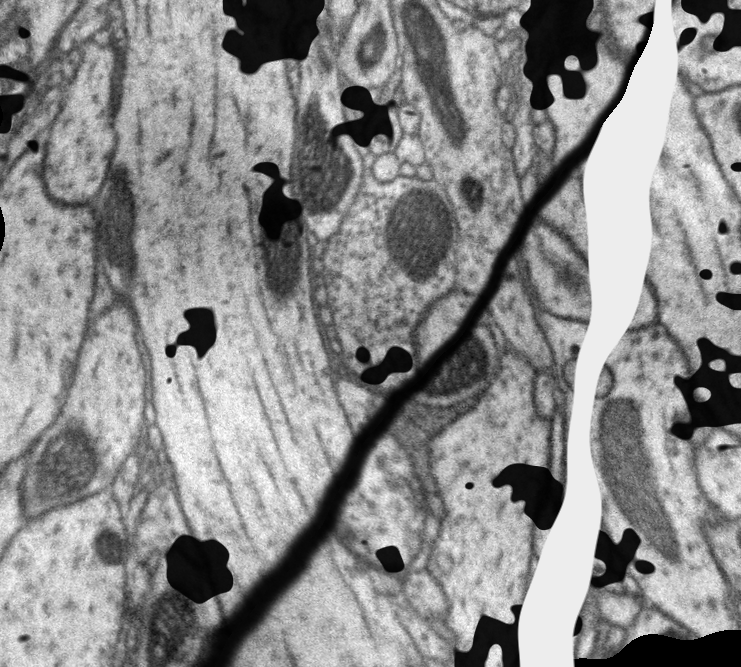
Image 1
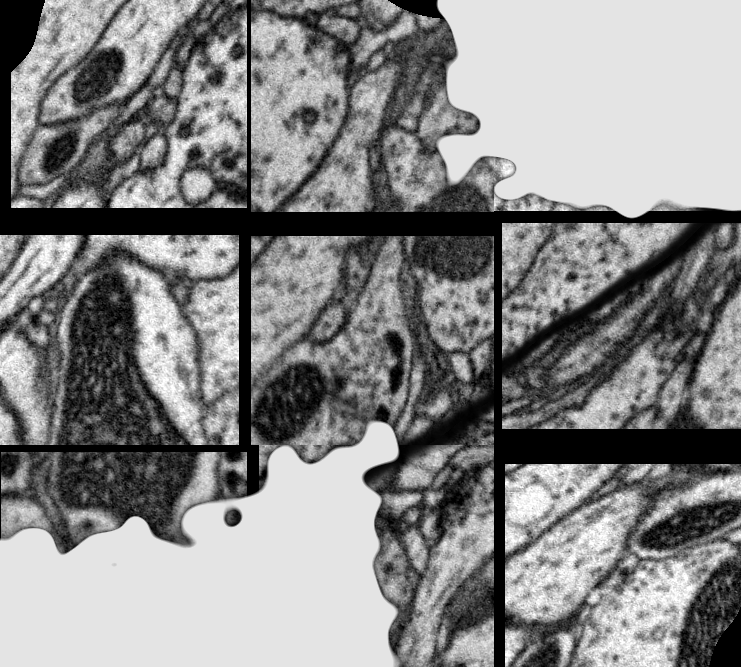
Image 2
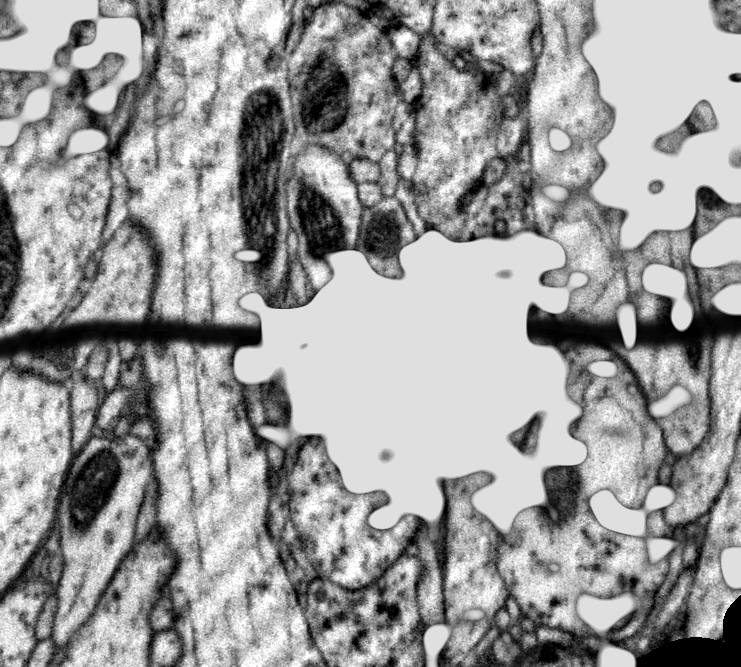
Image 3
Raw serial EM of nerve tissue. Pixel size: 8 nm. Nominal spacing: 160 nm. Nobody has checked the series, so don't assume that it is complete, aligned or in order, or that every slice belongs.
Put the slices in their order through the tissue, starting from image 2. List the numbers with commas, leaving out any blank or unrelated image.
2, 3, 1

